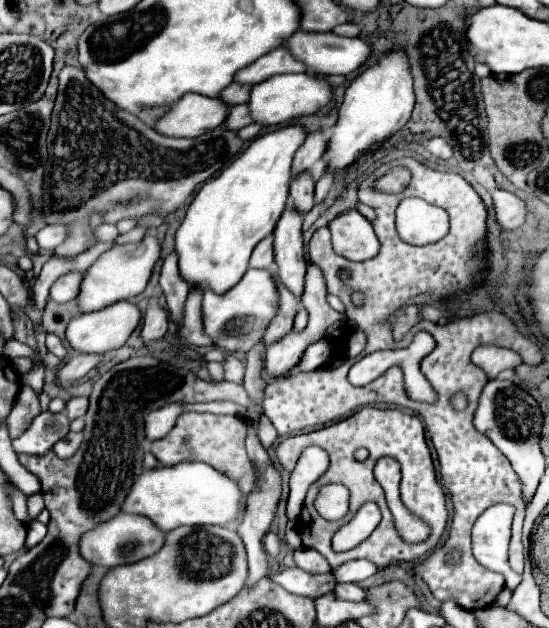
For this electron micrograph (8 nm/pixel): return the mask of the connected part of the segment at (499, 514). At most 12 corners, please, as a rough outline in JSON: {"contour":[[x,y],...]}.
{"contour":[[515,506],[487,508],[473,526],[473,554],[501,572],[509,590],[521,574],[507,562]]}

